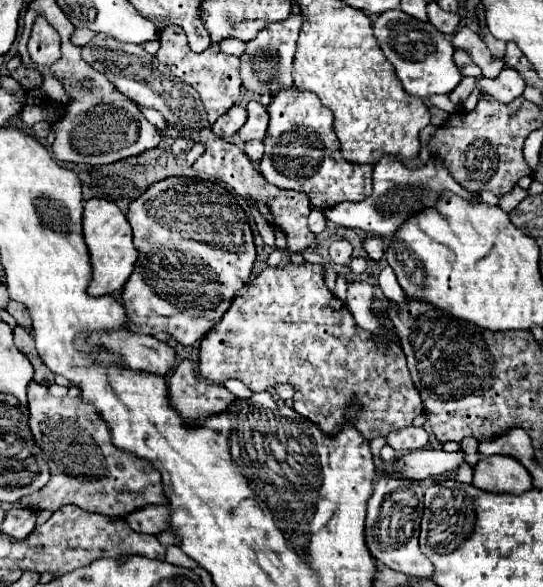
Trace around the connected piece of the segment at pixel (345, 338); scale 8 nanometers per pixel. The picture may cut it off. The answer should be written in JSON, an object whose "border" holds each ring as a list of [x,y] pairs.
{"border":[[[288,261],[284,267],[274,267],[274,269],[268,267],[268,269],[264,269],[264,271],[248,285],[246,293],[244,293],[244,295],[238,295],[238,297],[232,301],[230,309],[224,313],[224,317],[220,319],[220,323],[216,323],[216,325],[204,335],[204,339],[202,339],[202,343],[200,343],[198,373],[200,373],[202,379],[208,379],[208,381],[218,383],[218,385],[224,383],[226,379],[238,379],[238,381],[242,381],[242,383],[244,383],[248,389],[252,389],[252,391],[266,391],[268,387],[276,387],[278,383],[290,383],[290,385],[294,387],[294,407],[292,407],[292,409],[294,409],[298,415],[302,415],[304,419],[316,423],[316,425],[320,427],[320,431],[324,431],[326,435],[336,435],[336,433],[344,427],[344,423],[346,423],[346,409],[352,405],[350,401],[352,401],[354,397],[360,401],[362,411],[356,413],[356,417],[352,417],[350,423],[362,433],[362,437],[364,437],[366,441],[372,441],[372,439],[376,439],[376,437],[386,437],[386,435],[392,433],[392,431],[410,427],[410,425],[412,425],[412,419],[414,419],[416,415],[422,413],[422,399],[420,399],[420,395],[418,395],[418,391],[416,391],[416,387],[414,387],[414,383],[412,383],[410,371],[408,371],[408,367],[406,367],[406,357],[404,357],[404,351],[402,351],[400,343],[398,343],[394,337],[390,337],[390,339],[386,339],[386,349],[380,349],[378,343],[376,343],[376,337],[374,337],[370,331],[364,331],[364,329],[360,329],[360,327],[354,323],[354,317],[352,317],[350,309],[346,307],[346,303],[342,303],[334,293],[330,293],[330,289],[328,289],[326,283],[324,283],[322,269],[320,269],[318,263],[294,265],[292,261]]]}

